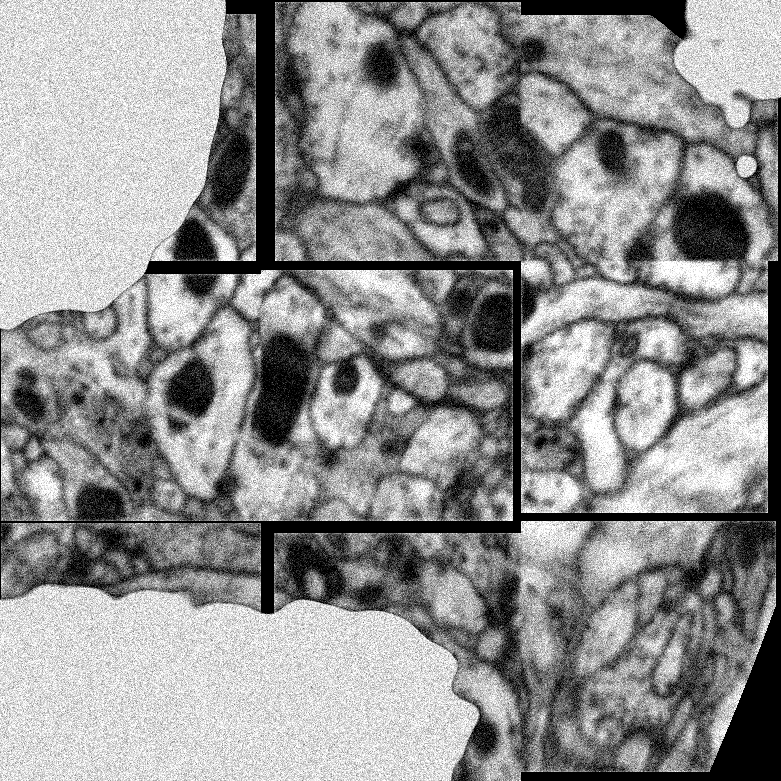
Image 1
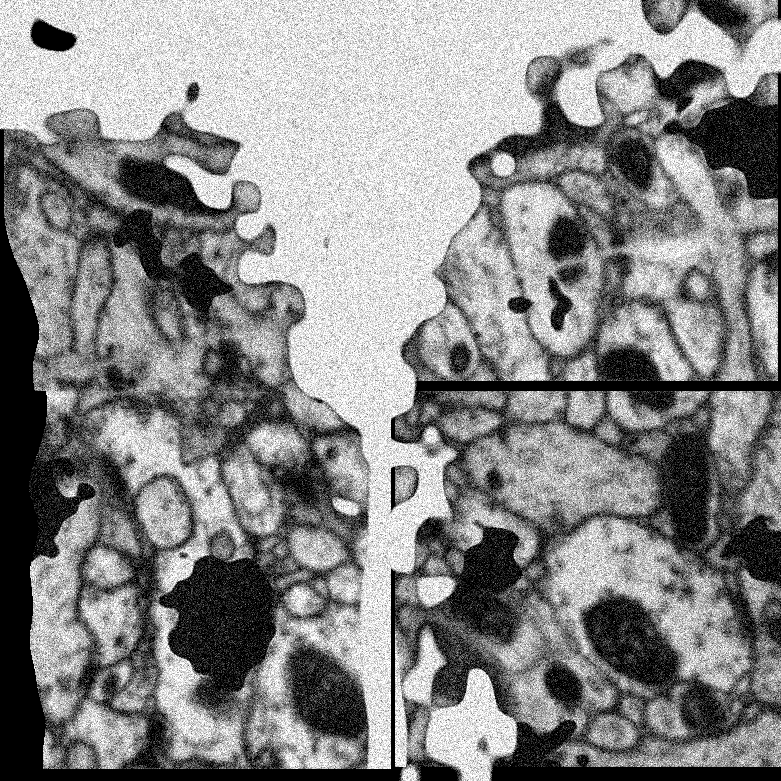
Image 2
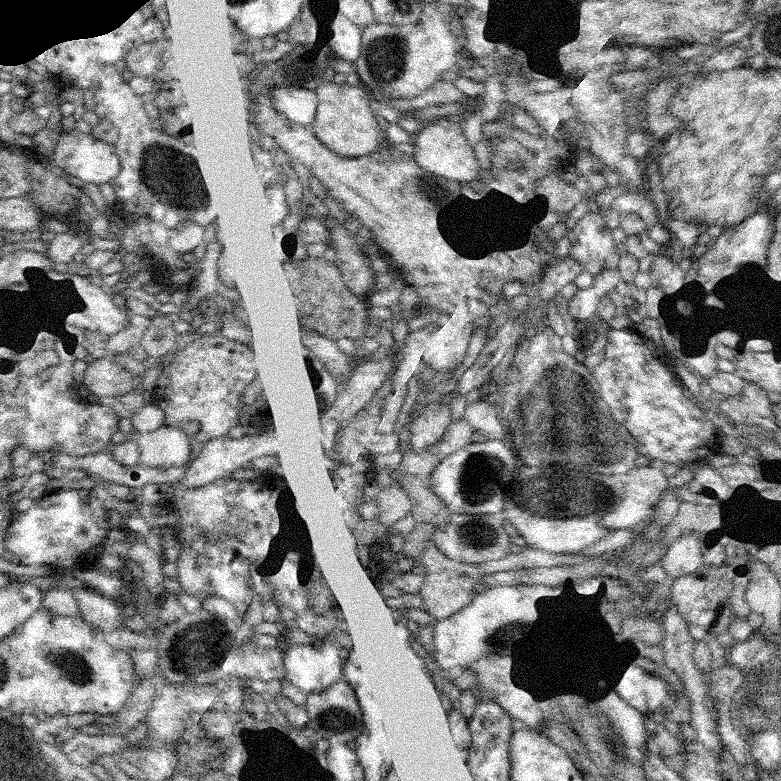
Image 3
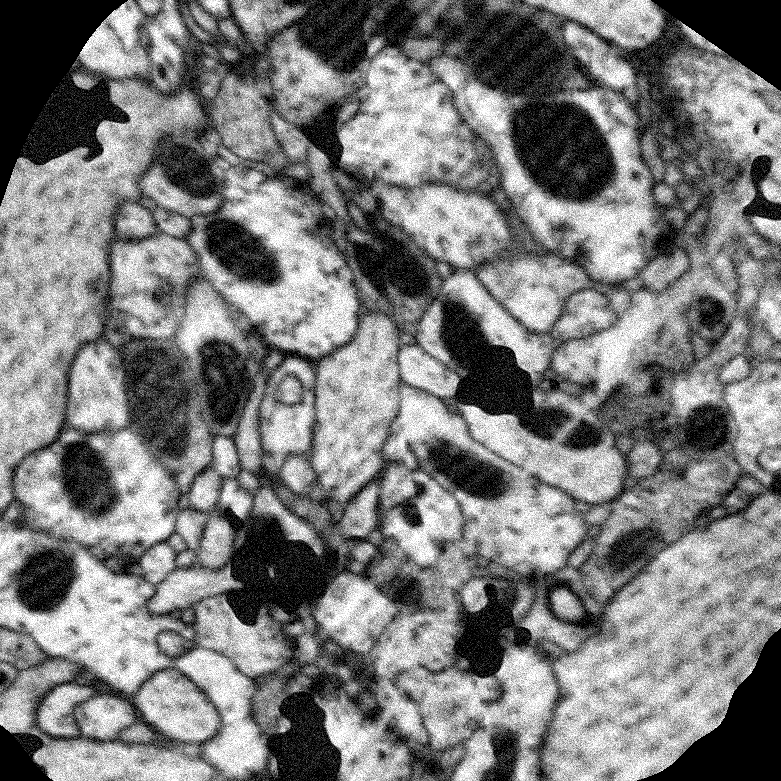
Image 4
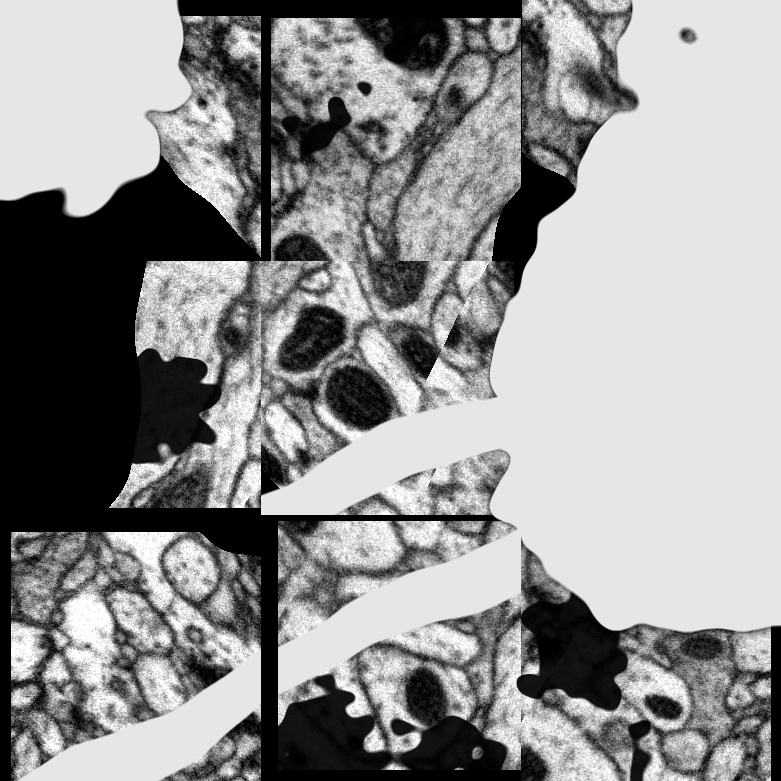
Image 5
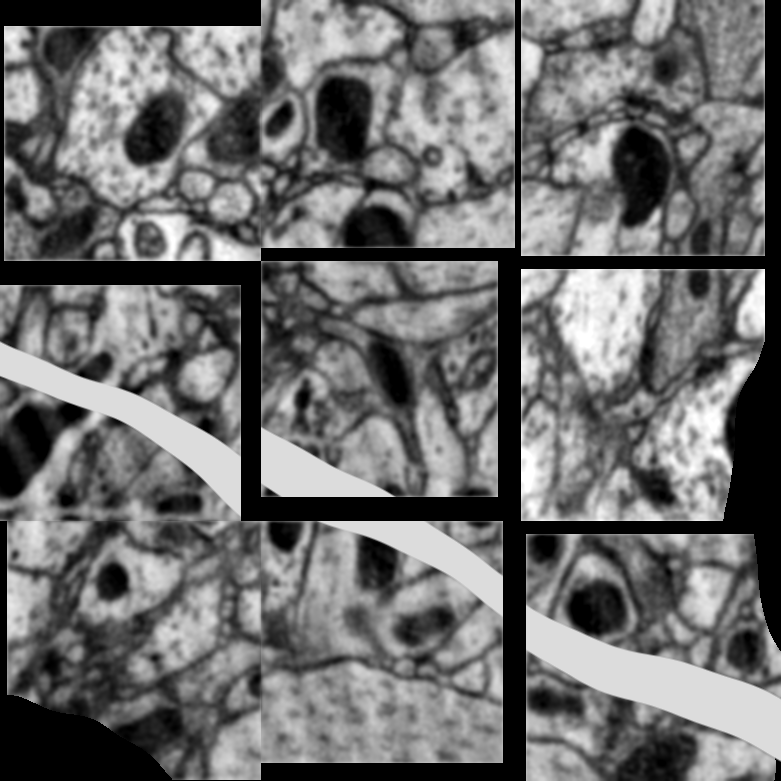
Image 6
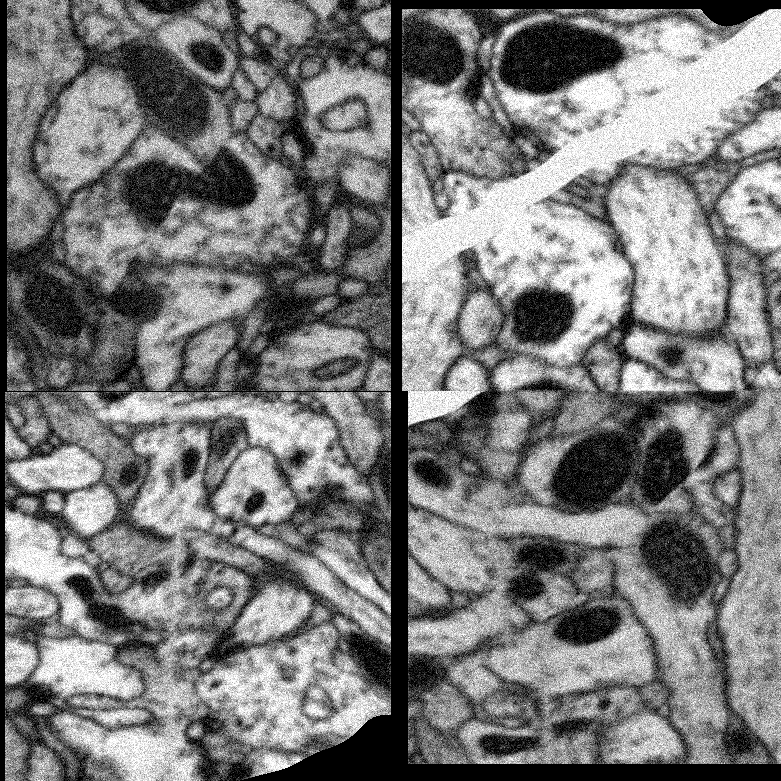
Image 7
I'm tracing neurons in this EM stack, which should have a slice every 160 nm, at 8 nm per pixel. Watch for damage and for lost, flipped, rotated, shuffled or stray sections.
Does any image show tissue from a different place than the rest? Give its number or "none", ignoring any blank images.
3

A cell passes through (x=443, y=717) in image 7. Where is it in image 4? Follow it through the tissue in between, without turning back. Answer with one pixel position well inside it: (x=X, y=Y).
(x=399, y=483)

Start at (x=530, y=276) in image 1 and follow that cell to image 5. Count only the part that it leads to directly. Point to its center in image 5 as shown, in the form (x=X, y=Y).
(x=163, y=689)

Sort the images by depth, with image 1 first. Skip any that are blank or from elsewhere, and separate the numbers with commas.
1, 4, 2, 5, 7, 6

